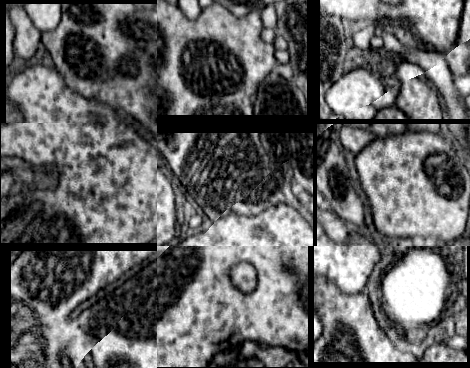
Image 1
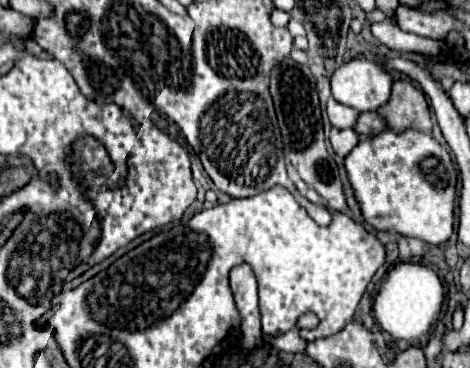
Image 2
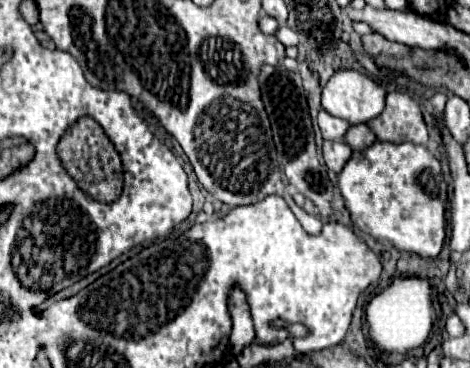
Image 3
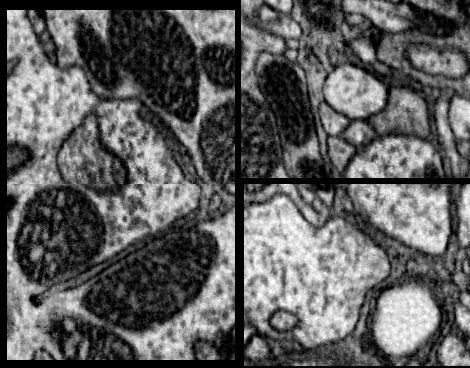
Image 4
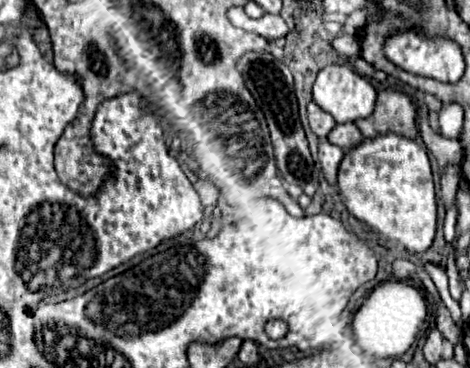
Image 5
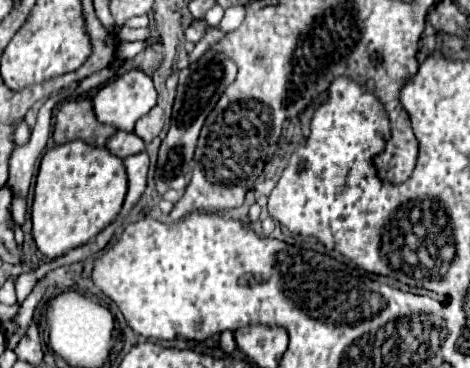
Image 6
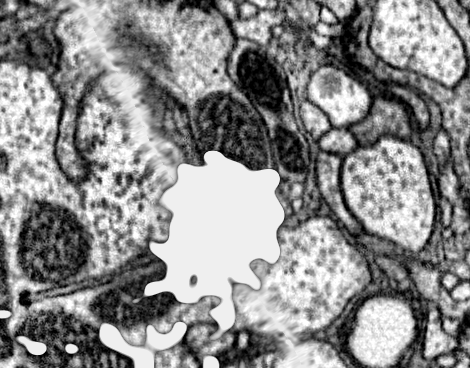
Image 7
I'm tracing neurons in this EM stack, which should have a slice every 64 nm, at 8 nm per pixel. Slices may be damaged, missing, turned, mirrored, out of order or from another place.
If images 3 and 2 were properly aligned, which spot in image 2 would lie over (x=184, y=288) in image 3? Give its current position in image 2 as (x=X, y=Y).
(x=189, y=277)

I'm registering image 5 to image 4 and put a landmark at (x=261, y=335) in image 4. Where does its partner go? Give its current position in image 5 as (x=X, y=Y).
(x=256, y=344)

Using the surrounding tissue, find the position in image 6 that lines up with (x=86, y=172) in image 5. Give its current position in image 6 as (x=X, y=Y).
(x=386, y=166)

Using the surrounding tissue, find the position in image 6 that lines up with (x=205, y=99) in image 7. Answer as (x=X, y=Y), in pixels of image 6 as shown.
(x=262, y=103)

